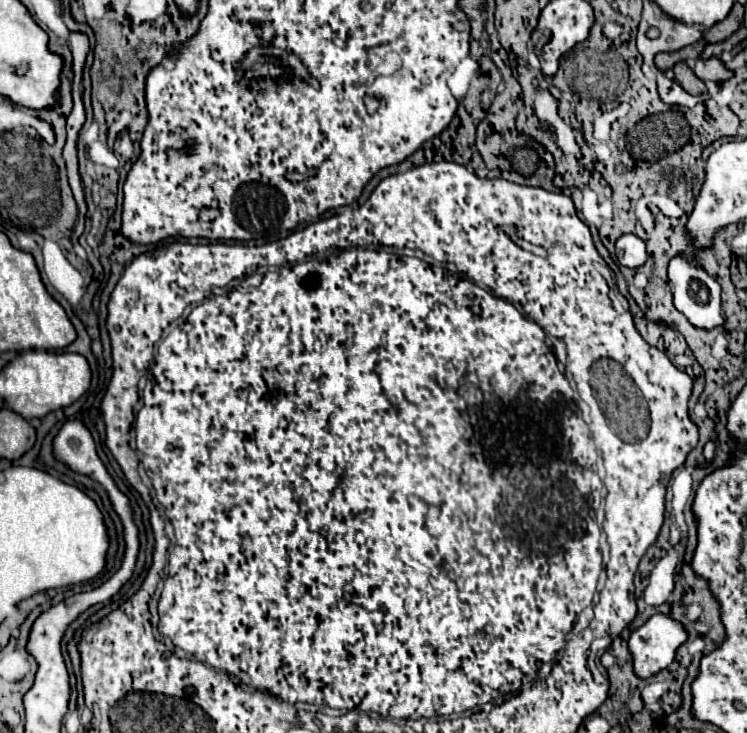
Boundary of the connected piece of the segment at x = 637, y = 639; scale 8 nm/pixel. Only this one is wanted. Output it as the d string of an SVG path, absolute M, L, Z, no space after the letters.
M657 613L645 625L635 629L629 639L633 669L637 677L651 677L673 663L675 651L687 641L683 623L671 615Z

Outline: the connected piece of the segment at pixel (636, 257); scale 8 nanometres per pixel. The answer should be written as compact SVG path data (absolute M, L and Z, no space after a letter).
M623 235L617 239L617 261L625 267L637 269L647 261L645 243L637 235Z

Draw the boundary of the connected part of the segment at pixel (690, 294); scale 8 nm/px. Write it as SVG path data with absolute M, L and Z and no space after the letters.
M677 255L669 261L669 287L673 293L675 307L699 329L713 329L723 323L723 311L719 301L719 283L703 269L703 265L689 261L685 255Z

